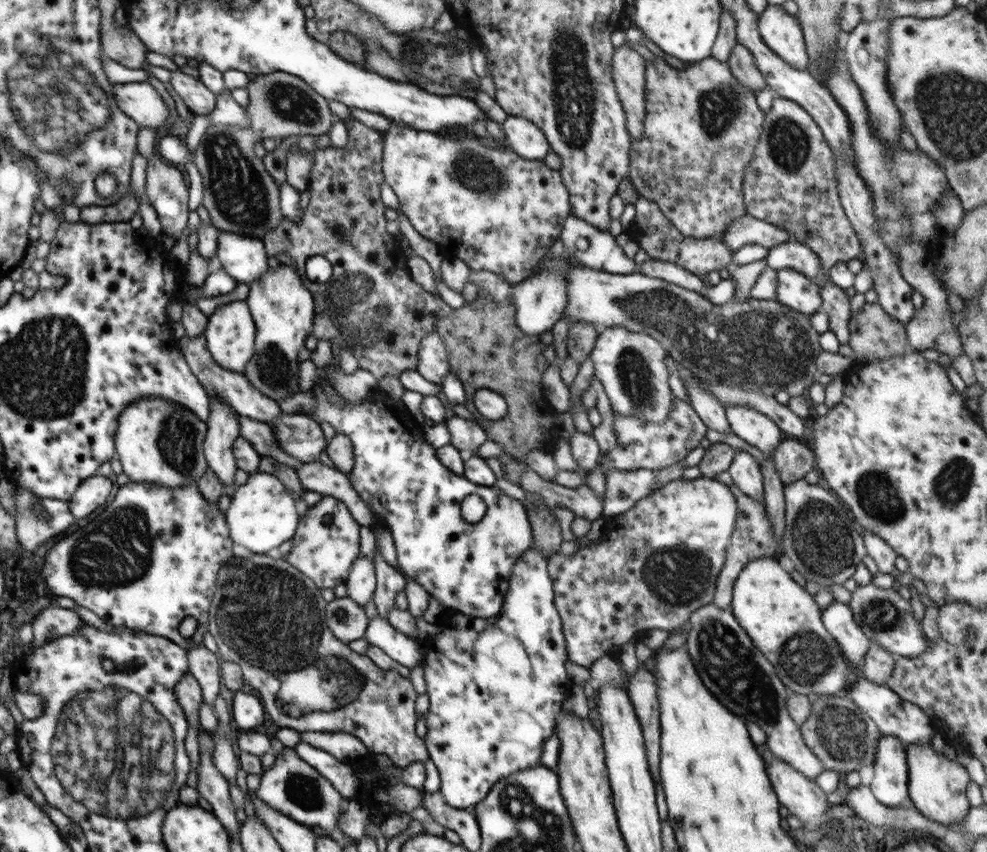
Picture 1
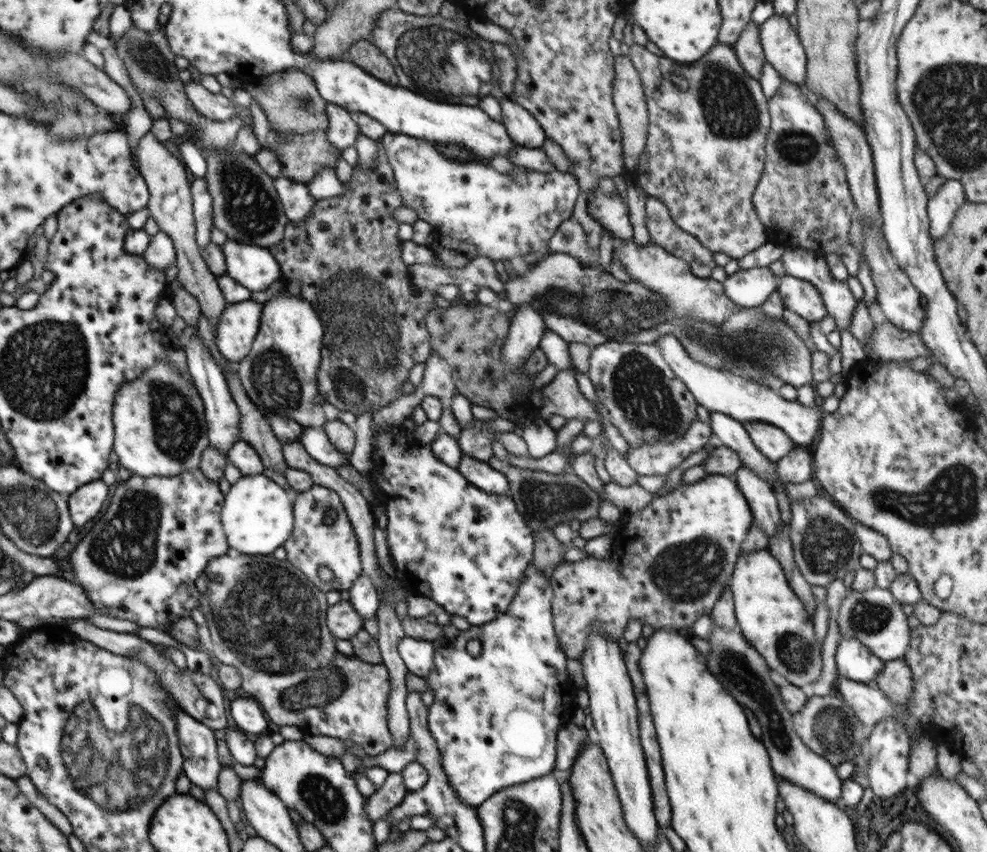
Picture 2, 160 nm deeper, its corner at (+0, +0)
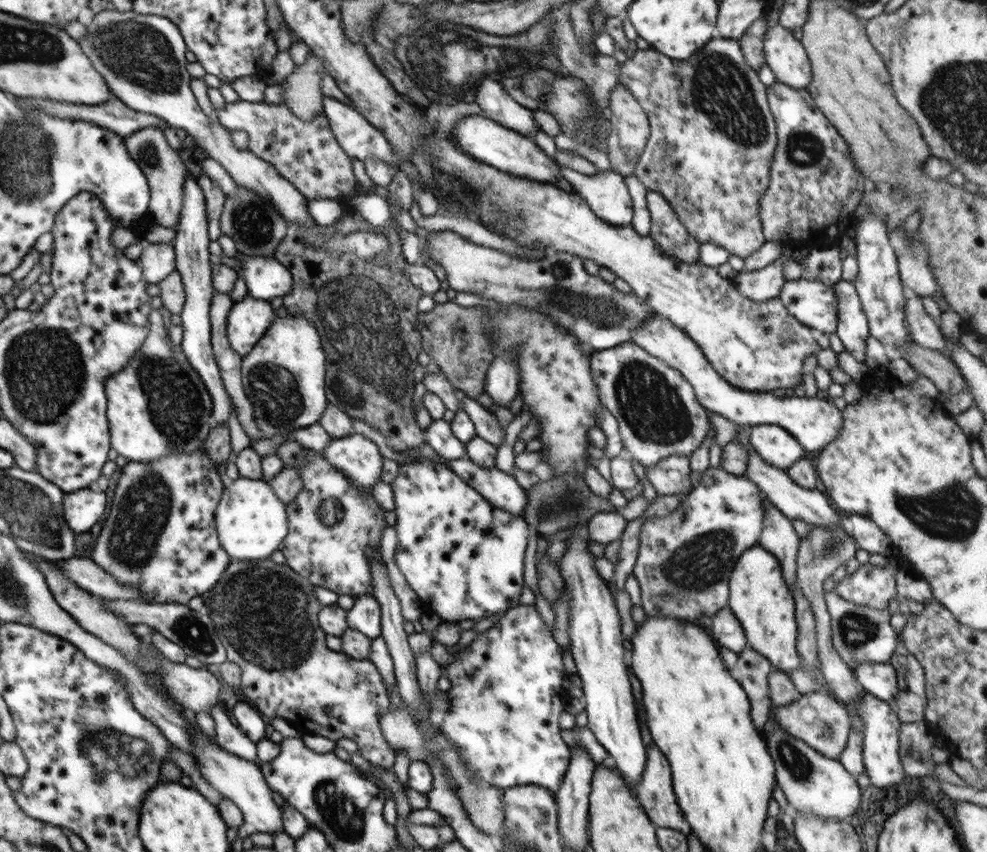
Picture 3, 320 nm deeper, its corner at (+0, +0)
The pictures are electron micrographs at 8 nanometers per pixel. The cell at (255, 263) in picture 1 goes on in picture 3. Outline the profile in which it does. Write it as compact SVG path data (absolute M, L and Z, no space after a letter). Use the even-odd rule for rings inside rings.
M238 254L240 269L252 298L270 301L276 296L285 297L293 287L293 276L280 261L267 256L245 256Z

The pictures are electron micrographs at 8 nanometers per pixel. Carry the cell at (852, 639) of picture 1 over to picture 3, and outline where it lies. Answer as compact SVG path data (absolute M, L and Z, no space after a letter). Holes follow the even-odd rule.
M861 662L854 667L854 675L859 684L876 698L888 703L897 697L896 672L890 662Z

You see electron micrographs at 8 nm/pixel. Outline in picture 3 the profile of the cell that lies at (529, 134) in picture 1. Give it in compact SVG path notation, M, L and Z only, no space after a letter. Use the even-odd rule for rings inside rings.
M493 75L482 80L476 90L475 102L484 110L485 117L531 139L541 131L532 111L518 104Z

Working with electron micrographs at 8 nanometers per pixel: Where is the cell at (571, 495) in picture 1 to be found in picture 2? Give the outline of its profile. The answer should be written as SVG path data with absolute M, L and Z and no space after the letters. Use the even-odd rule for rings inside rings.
M610 482L606 483L604 488L597 491L601 498L601 504L607 498L612 504L615 504L620 511L627 511L629 513L640 511L656 497L655 494L645 490L638 483L623 487Z

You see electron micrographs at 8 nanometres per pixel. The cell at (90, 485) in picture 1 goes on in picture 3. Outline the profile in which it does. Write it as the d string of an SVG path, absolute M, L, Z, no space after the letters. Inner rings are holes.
M95 487L65 493L63 498L64 518L74 534L90 530L106 512L106 493Z

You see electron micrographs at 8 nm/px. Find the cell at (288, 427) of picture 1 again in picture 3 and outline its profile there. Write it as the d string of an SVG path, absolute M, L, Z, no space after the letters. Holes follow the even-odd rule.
M349 434L333 441L321 452L328 463L358 484L373 488L383 476L383 456L370 438Z

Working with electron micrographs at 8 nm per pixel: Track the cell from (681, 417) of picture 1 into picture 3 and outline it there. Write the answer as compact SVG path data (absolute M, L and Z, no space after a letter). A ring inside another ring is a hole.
M672 455L645 469L657 494L681 494L684 499L693 489L690 458Z

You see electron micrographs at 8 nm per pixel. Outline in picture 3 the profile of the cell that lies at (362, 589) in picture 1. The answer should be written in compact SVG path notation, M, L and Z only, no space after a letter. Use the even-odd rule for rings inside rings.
M372 595L356 598L354 606L348 612L348 626L374 640L381 636L381 607Z

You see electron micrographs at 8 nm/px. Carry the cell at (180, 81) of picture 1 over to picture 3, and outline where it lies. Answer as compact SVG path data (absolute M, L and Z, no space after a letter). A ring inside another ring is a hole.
M245 101L233 104L224 104L224 108L216 110L220 126L230 130L244 130L250 138L248 143L248 151L254 153L258 158L273 164L277 171L289 180L306 199L329 199L344 200L350 197L350 193L357 186L357 180L352 171L352 160L349 155L344 152L340 143L334 138L332 130L330 130L330 122L326 118L324 110L320 111L320 116L316 116L310 122L298 120L290 108L284 104L267 104L267 103L250 103Z

